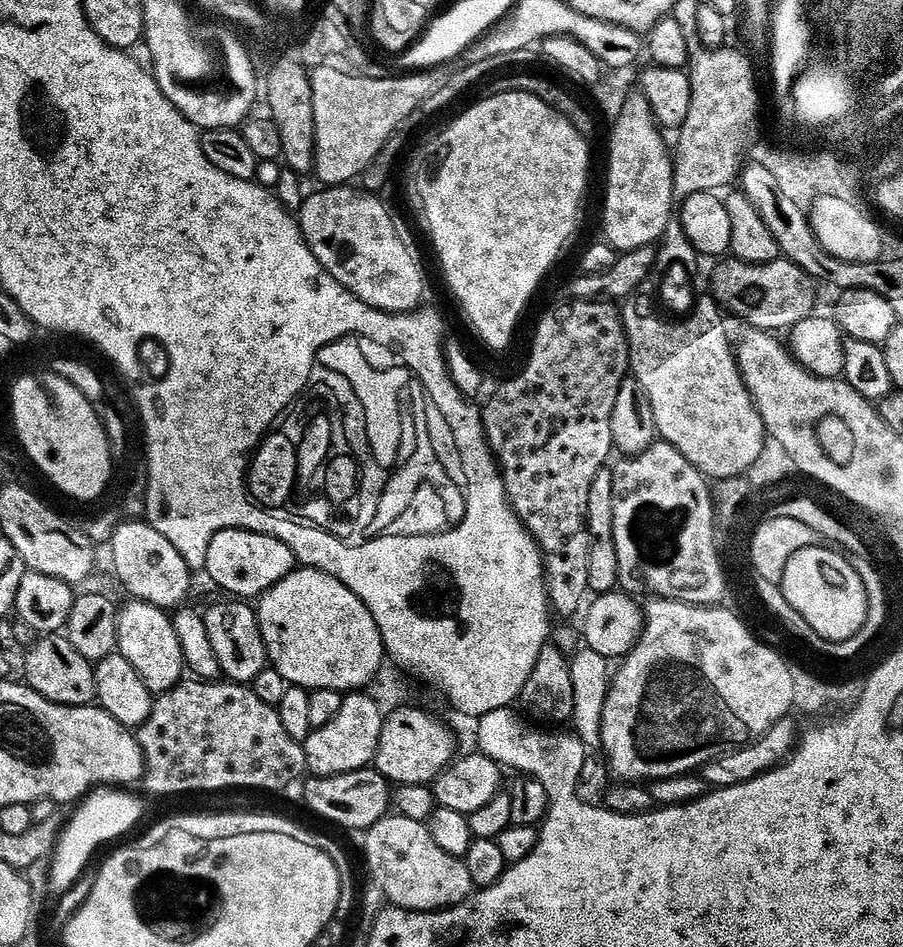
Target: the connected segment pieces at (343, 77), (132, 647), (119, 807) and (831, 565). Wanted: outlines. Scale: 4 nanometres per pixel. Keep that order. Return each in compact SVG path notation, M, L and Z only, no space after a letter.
M316 66L310 75L316 135L314 176L324 186L344 186L355 181L352 179L363 173L378 150L386 146L395 132L404 128L406 118L443 85L441 80L426 80L426 70L400 74L404 76L393 80L375 80L375 75L353 74L340 66Z
M132 600L128 602L128 605L121 607L119 609L120 614L120 625L118 626L118 652L119 655L124 656L126 658L126 662L130 662L130 666L134 666L134 670L138 670L138 674L141 678L146 682L146 686L150 691L154 694L159 694L162 692L168 692L173 688L176 684L179 684L181 680L185 679L186 676L186 667L183 658L182 646L178 640L178 634L175 633L175 626L173 624L173 617L169 615L167 611L163 608L159 608L158 606L154 606L153 604L147 604L146 602L142 602L141 600Z
M105 786L89 792L75 809L77 812L65 823L64 832L60 835L60 840L56 843L56 851L52 856L51 891L53 893L66 891L87 870L92 855L103 844L108 844L111 840L126 835L131 828L139 826L140 819L144 816L144 804L138 797L131 796L128 792L131 791Z
M831 547L798 550L786 563L782 591L786 602L790 602L819 635L829 636L834 641L842 642L845 636L858 634L866 622L867 596L862 578L855 572L849 557Z

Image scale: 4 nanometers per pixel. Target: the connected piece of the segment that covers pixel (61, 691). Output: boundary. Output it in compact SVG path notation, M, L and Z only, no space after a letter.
M44 634L27 649L24 656L24 676L29 688L42 698L71 708L87 708L97 703L96 669L93 661L82 658L64 634Z

